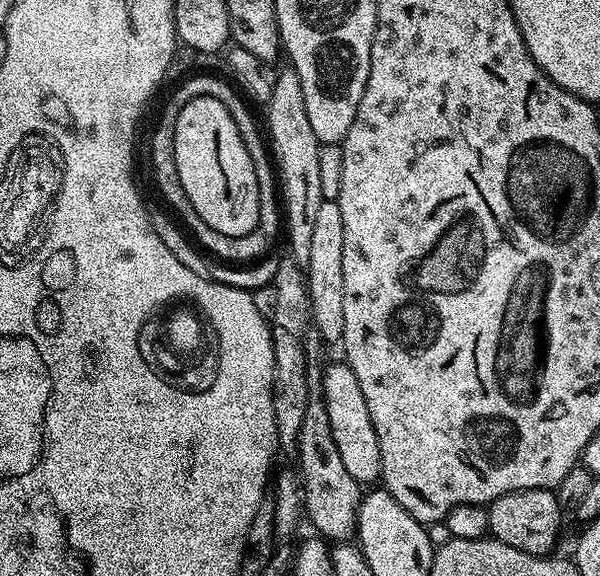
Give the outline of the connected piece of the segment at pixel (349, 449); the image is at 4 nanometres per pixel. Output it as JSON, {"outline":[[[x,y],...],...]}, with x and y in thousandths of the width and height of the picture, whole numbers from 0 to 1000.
{"outline":[[[552,628],[538,644],[537,694],[547,710],[547,731],[553,736],[553,759],[560,759],[560,780],[567,780],[567,793],[573,793],[580,821],[587,821],[600,842],[628,840],[637,828],[633,766],[627,766],[627,745],[620,745],[620,724],[613,724],[613,703],[607,703],[607,682],[600,682],[600,661],[593,661],[593,648],[587,648],[577,628]]]}

